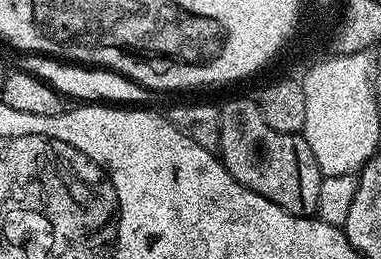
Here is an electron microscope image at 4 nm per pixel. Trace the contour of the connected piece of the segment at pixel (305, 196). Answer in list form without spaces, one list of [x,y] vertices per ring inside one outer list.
[[[257,99],[230,100],[220,109],[219,146],[216,152],[228,174],[232,174],[232,178],[248,190],[288,210],[288,214],[314,216],[320,202],[323,175],[304,137],[296,132],[272,130],[272,126],[264,122]]]

